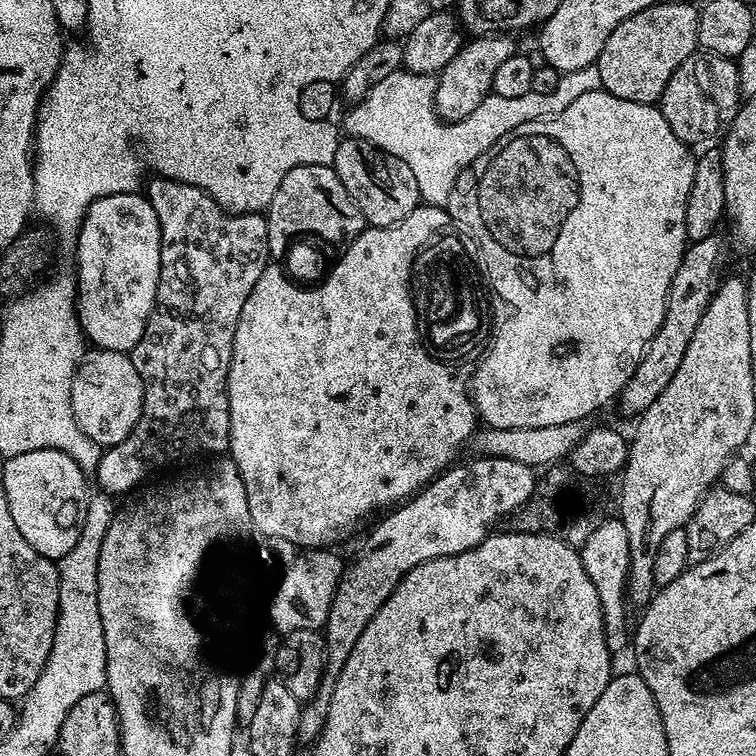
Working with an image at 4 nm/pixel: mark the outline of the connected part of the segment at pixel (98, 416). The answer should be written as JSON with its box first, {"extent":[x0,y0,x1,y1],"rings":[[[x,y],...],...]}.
{"extent":[71,349,144,448],"rings":[[[91,349],[81,357],[71,380],[71,409],[88,438],[101,448],[120,445],[137,424],[144,405],[144,383],[129,353]]]}

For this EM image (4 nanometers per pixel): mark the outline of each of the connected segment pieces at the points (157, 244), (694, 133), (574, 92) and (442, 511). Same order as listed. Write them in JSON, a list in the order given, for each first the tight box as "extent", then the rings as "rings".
[{"extent":[75,192,161,296],"rings":[[[137,192],[106,195],[89,206],[77,232],[75,282],[82,296],[108,296],[108,276],[160,276],[161,224],[148,198]]]},{"extent":[658,50,741,146],"rings":[[[700,50],[678,66],[660,96],[658,107],[677,138],[689,146],[697,146],[711,136],[727,132],[741,103],[736,60]]]},{"extent":[343,64,602,205],"rings":[[[595,64],[582,70],[563,73],[551,94],[530,91],[518,98],[502,98],[489,94],[466,118],[446,121],[436,114],[436,81],[433,77],[401,70],[390,74],[366,98],[362,98],[347,110],[343,131],[348,136],[370,142],[394,158],[402,158],[414,178],[418,178],[420,199],[425,204],[447,205],[450,190],[462,170],[472,167],[474,158],[486,154],[498,138],[510,134],[518,126],[535,120],[546,120],[549,116],[562,114],[582,94],[602,89],[602,78]]]},{"extent":[298,455,537,741],"rings":[[[477,455],[475,459],[468,460],[465,464],[463,462],[453,464],[447,472],[437,476],[431,484],[420,489],[411,500],[393,507],[385,515],[389,516],[365,538],[360,553],[353,560],[347,561],[342,578],[338,582],[338,590],[334,594],[334,602],[330,606],[328,620],[322,629],[326,657],[324,677],[320,679],[320,689],[316,691],[316,695],[307,701],[300,710],[298,736],[301,741],[315,741],[324,732],[326,714],[330,706],[330,694],[334,690],[338,674],[342,670],[346,658],[350,658],[350,650],[354,650],[354,642],[358,642],[358,638],[362,638],[362,630],[366,630],[370,618],[374,618],[374,614],[378,614],[378,610],[386,602],[386,598],[390,598],[390,594],[394,594],[400,579],[406,574],[410,574],[410,570],[414,570],[414,566],[425,564],[427,560],[453,556],[478,546],[497,527],[495,524],[499,520],[506,519],[511,512],[518,511],[517,513],[519,513],[535,497],[532,495],[536,492],[537,473],[530,466],[516,462],[514,458]]]}]

